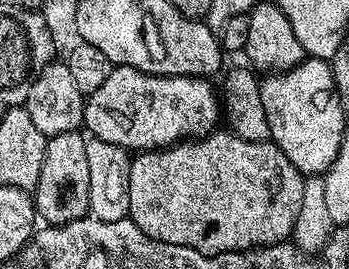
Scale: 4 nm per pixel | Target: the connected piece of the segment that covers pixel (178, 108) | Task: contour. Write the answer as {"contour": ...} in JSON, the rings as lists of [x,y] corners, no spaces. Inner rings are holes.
{"contour":[[[112,67],[109,78],[97,86],[86,97],[83,105],[83,128],[94,139],[111,142],[128,150],[158,150],[170,148],[172,144],[186,142],[192,138],[202,138],[216,131],[215,124],[221,120],[221,100],[211,89],[212,81],[195,76],[150,76],[135,68]]]}

